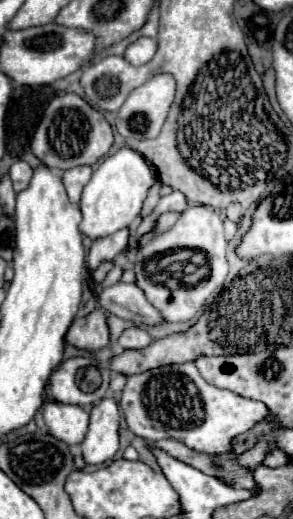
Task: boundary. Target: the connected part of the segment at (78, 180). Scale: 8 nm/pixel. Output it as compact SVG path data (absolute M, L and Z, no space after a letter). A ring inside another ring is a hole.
M88 165L72 167L72 169L64 171L62 181L64 181L64 185L66 185L66 191L68 191L68 197L70 197L72 203L78 203L78 201L80 201L82 189L84 189L84 185L90 181L90 177L92 177L92 167L88 167Z

